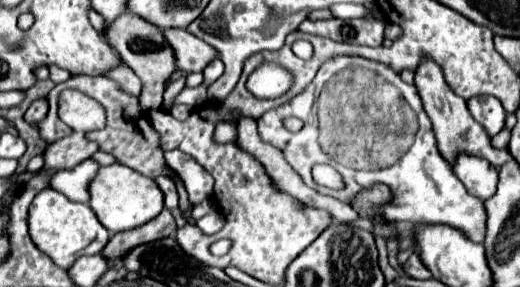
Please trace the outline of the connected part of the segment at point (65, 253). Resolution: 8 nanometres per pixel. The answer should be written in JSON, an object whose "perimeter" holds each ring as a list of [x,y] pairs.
{"perimeter":[[[44,189],[34,197],[28,213],[28,225],[34,245],[62,269],[68,269],[82,255],[100,253],[110,239],[108,231],[86,203],[72,203],[54,189]]]}

